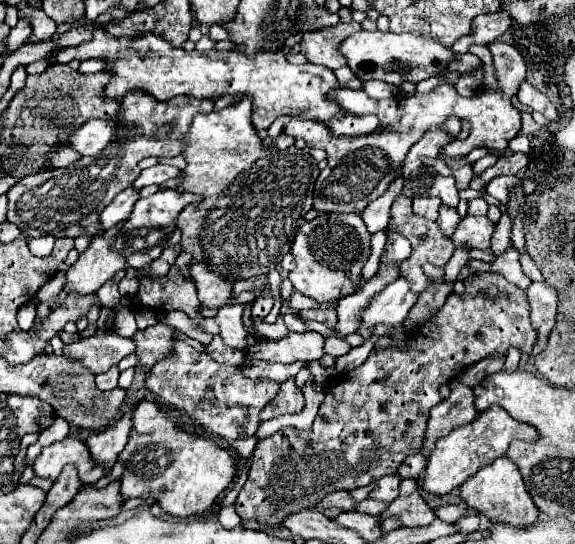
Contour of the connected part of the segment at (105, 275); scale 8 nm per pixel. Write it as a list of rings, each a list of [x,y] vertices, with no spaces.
[[[122,224],[106,230],[102,236],[92,238],[88,250],[82,252],[78,262],[68,268],[66,284],[64,284],[68,296],[96,292],[106,280],[110,280],[116,272],[126,268],[124,258],[110,250],[110,244],[120,228]]]

